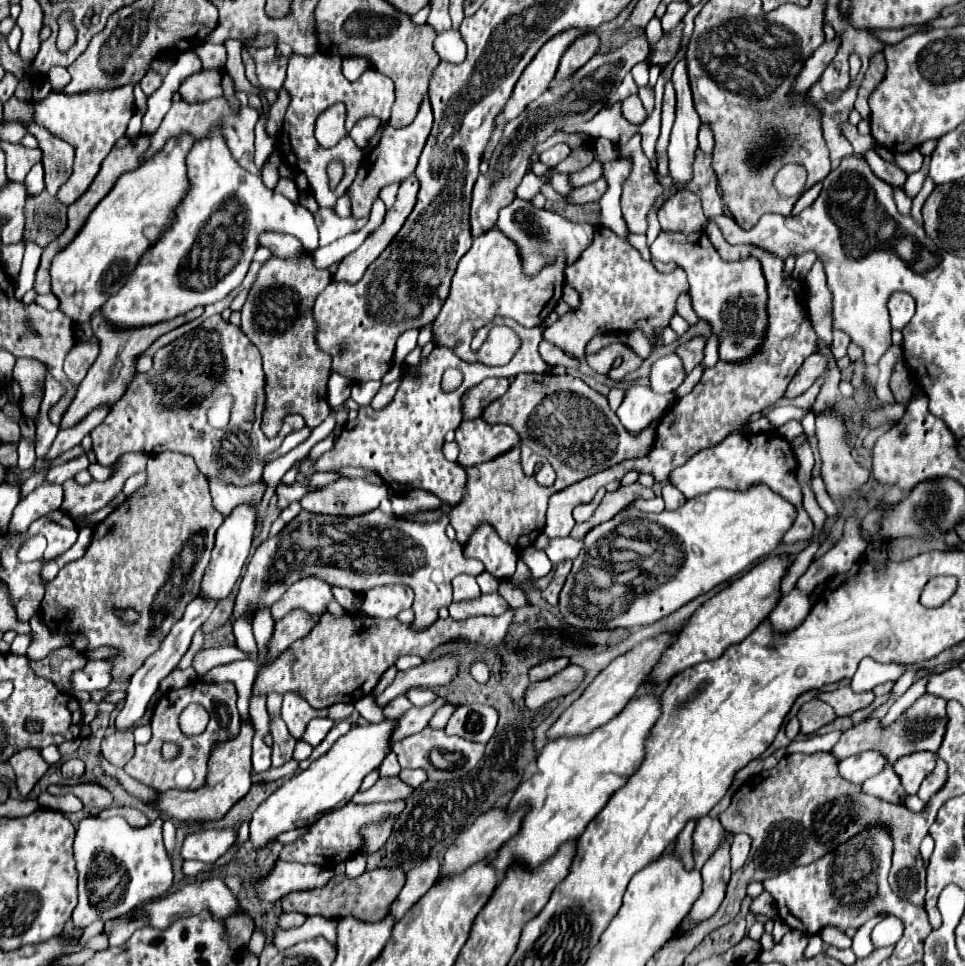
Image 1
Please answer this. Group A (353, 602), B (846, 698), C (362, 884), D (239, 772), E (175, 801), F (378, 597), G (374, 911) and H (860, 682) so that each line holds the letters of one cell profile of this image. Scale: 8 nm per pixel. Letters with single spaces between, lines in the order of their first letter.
A
B
C G
D E
F
H

